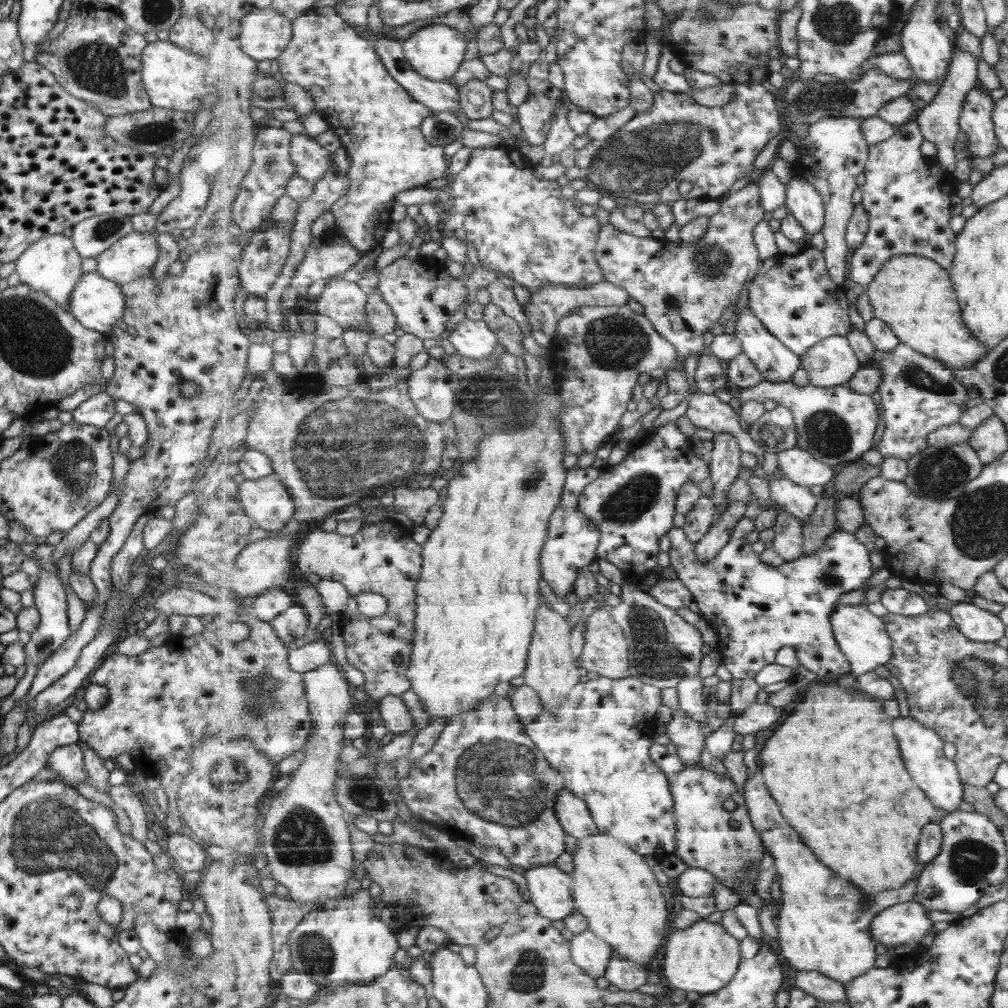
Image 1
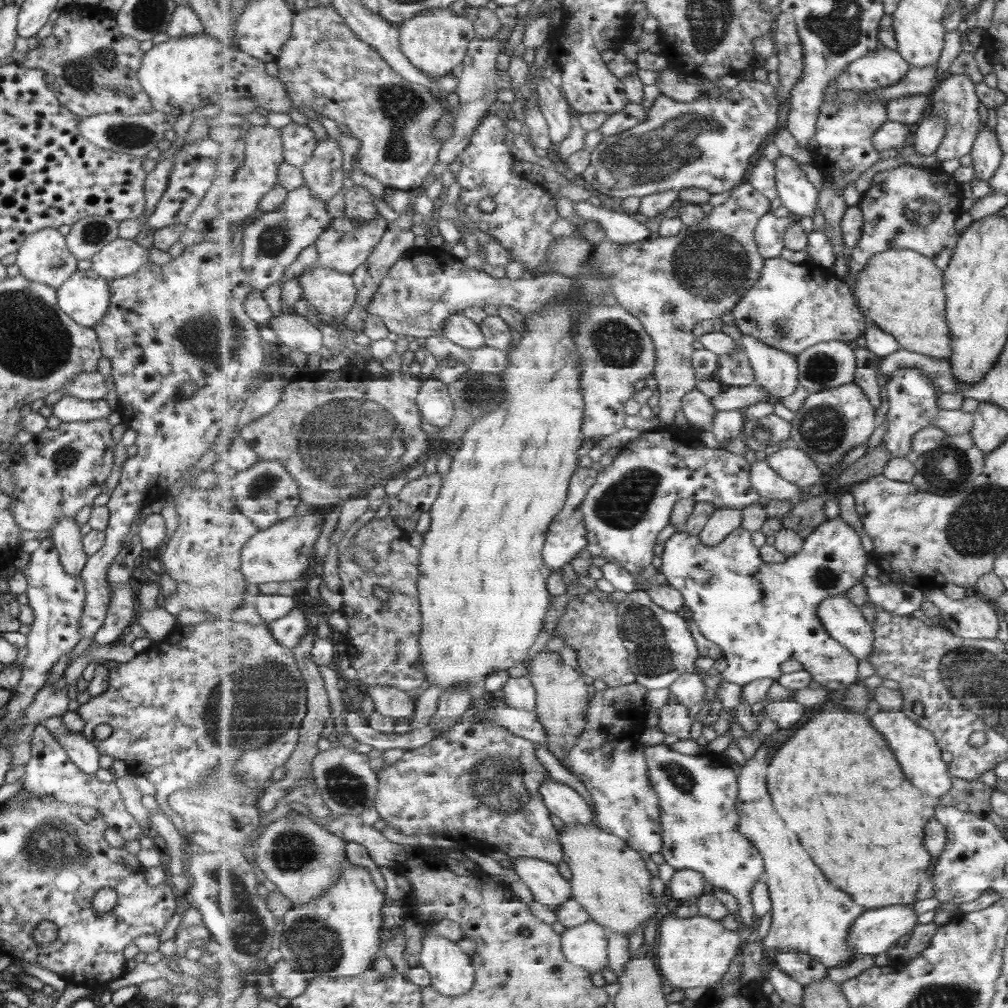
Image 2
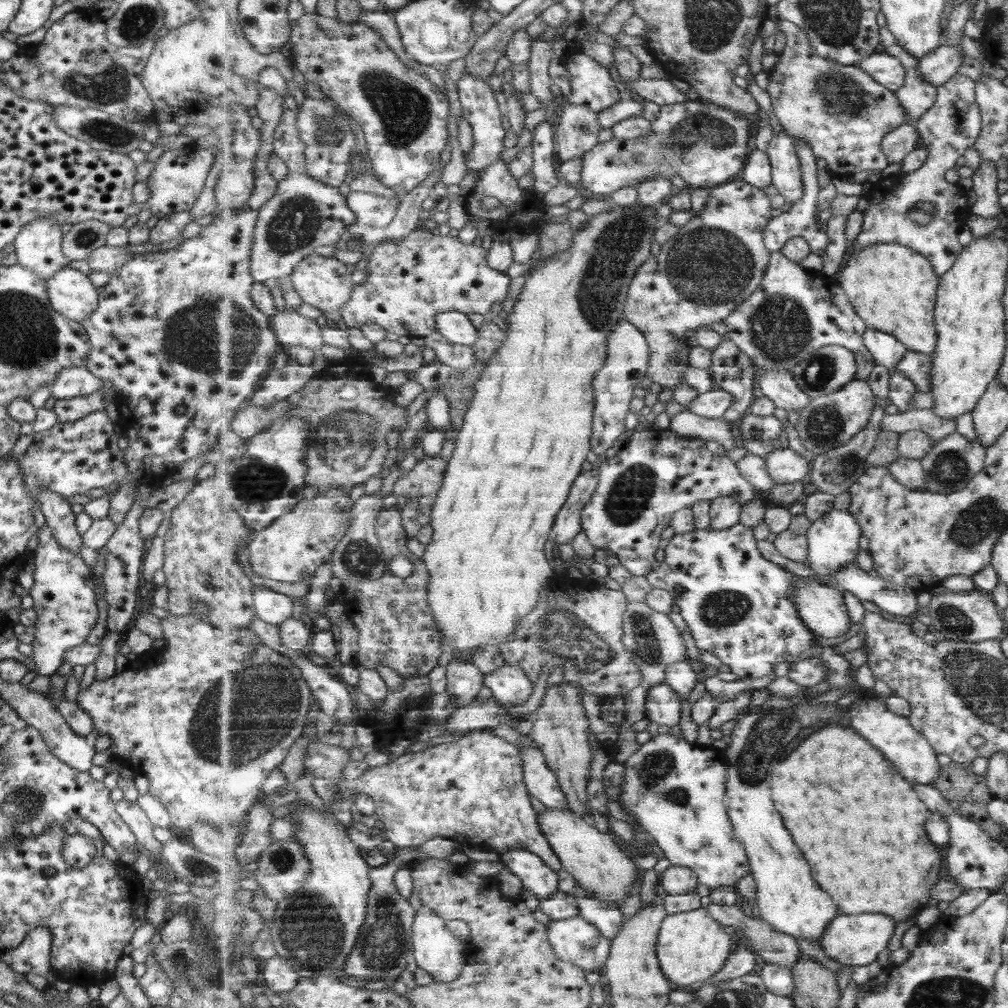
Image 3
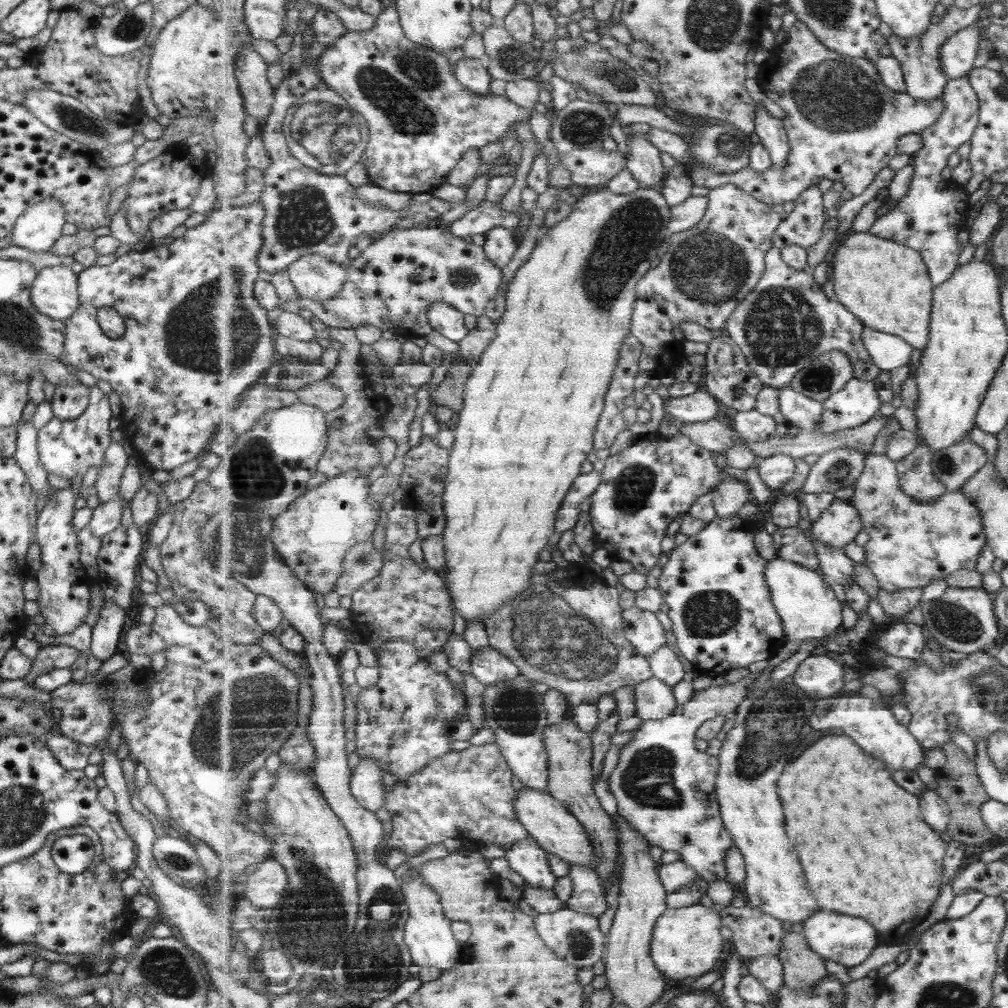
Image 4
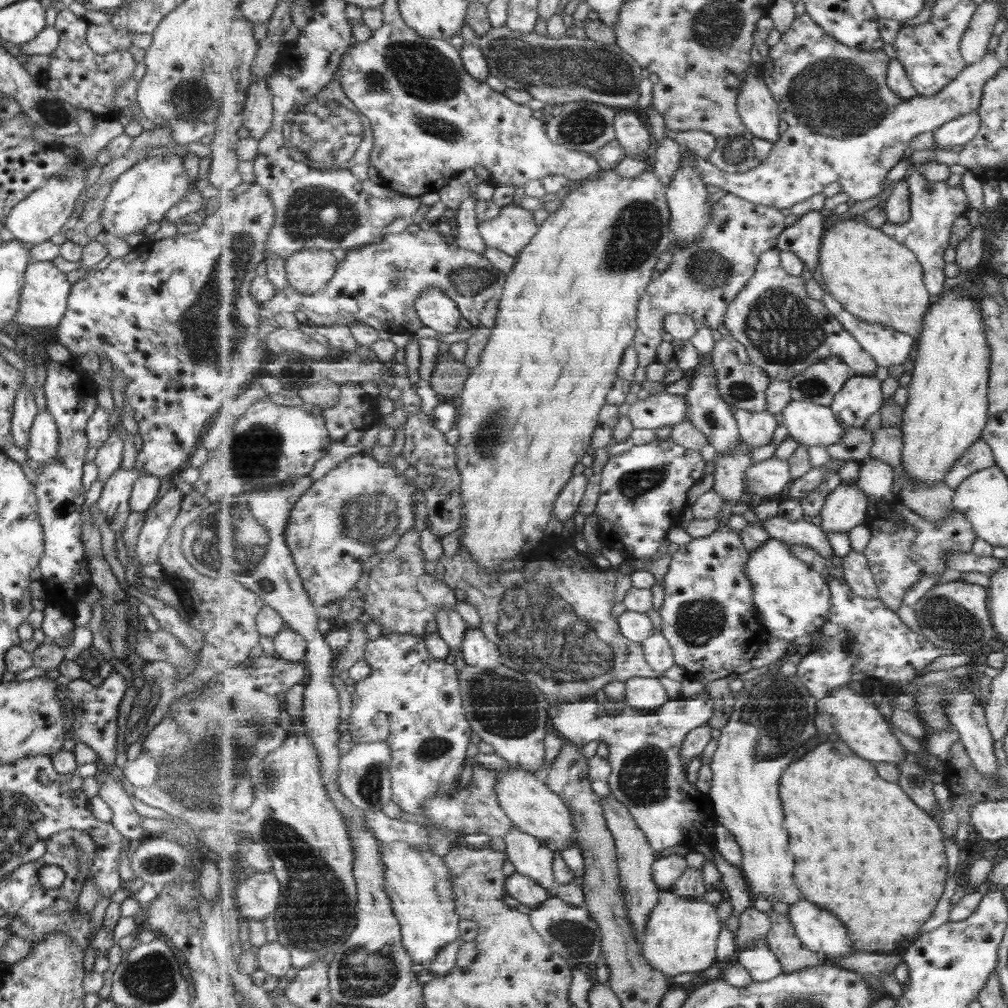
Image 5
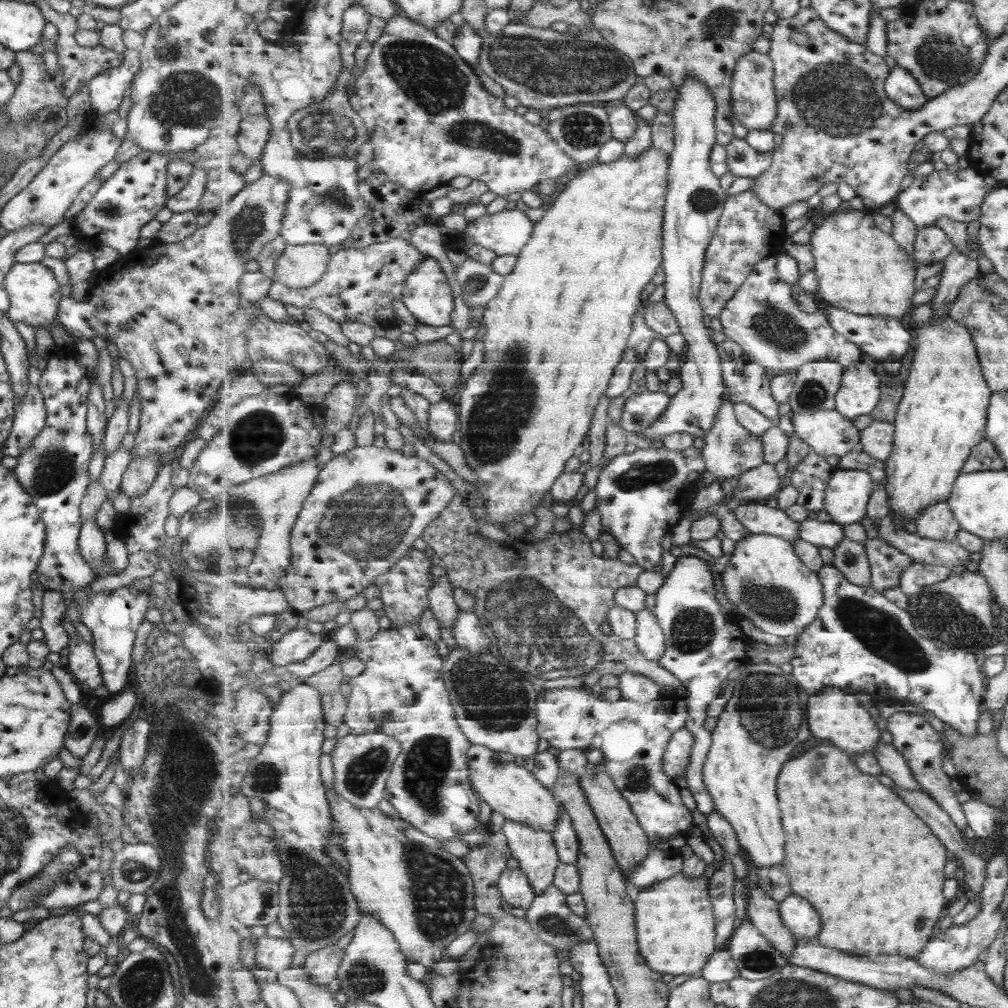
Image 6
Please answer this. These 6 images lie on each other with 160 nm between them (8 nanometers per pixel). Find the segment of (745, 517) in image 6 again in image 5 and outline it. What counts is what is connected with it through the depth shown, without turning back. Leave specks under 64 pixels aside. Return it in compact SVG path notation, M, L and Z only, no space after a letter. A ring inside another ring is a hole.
M779 515L767 518L760 524L771 535L771 541L805 544L820 552L827 560L836 555L826 532L817 524L810 522L808 518L794 522Z

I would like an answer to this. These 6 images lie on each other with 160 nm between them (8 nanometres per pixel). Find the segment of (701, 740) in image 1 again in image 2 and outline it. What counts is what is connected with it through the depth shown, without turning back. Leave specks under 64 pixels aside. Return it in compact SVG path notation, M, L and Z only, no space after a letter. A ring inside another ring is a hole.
M675 698L659 709L658 726L663 733L678 740L691 739L696 735L697 725L689 717L688 706L679 704Z

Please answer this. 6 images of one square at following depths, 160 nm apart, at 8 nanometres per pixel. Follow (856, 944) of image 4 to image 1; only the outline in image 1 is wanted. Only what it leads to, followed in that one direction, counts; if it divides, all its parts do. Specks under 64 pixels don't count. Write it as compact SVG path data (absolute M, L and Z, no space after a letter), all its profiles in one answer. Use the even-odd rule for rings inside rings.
M916 900L886 908L874 918L871 935L875 943L885 946L912 944L917 947L923 937L933 930L933 922L927 912Z

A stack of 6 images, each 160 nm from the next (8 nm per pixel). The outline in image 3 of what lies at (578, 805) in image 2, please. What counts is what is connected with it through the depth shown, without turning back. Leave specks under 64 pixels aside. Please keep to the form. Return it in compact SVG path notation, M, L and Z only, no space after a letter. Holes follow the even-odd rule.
M521 747L525 784L532 796L545 807L571 811L558 776L547 764L546 756L537 747Z

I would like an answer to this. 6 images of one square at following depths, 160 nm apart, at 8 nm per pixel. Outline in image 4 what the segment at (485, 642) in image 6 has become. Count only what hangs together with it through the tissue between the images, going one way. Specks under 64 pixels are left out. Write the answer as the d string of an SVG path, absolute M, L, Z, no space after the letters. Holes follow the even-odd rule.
M491 646L474 652L471 673L484 686L521 675L520 668L510 658Z

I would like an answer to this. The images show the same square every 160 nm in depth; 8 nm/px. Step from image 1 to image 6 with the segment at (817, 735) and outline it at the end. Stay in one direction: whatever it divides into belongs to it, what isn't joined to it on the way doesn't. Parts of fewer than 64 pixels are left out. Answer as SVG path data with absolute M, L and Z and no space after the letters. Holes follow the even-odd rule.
M831 743L817 745L801 758L789 760L785 764L779 776L779 802L783 804L783 826L787 828L787 860L783 866L787 868L787 874L791 878L793 894L811 900L811 904L815 904L815 908L823 918L823 930L819 936L821 946L839 948L847 954L871 956L871 958L880 955L901 955L905 958L917 959L931 938L937 934L939 921L949 904L943 897L943 882L945 882L945 864L950 859L950 854L946 845L930 829L930 825L893 788L881 784L877 775L863 772L853 755Z

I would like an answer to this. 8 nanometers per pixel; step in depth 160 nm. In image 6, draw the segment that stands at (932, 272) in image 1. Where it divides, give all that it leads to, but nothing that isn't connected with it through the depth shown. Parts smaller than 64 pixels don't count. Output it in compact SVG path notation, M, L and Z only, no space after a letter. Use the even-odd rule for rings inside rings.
M865 209L828 213L814 226L809 243L816 261L815 274L819 276L818 297L849 312L867 316L895 317L907 325L911 309L916 306L911 298L915 294L918 263L909 257L906 249L891 234L878 227L874 212Z

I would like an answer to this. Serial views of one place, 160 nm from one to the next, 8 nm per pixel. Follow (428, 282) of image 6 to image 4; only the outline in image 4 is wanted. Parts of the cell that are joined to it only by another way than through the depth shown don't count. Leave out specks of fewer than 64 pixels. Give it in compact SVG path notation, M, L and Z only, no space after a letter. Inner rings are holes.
M434 302L428 308L429 327L451 340L459 342L470 334L465 326L463 312L444 302Z

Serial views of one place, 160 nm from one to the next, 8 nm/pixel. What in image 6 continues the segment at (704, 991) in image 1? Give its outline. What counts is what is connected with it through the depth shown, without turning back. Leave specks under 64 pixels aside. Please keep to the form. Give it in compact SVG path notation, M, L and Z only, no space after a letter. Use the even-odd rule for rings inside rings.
M681 872L633 892L639 949L655 972L702 977L703 968L717 948L714 904L709 889L710 881L704 875L692 879Z

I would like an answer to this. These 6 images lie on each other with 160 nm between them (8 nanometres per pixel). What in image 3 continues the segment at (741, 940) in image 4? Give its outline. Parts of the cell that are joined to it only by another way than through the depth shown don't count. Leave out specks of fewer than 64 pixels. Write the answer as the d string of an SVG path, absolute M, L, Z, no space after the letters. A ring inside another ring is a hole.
M711 902L707 907L708 912L715 920L718 920L723 926L734 926L745 935L750 941L744 943L754 950L757 955L762 957L762 960L766 963L779 964L783 968L789 968L793 970L795 964L799 962L801 958L801 950L799 950L799 944L793 936L789 934L781 934L777 930L773 929L772 926L759 915L755 918L754 913L748 912L748 910L742 907L740 904L735 905L723 905L715 904Z

